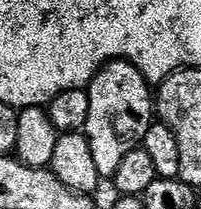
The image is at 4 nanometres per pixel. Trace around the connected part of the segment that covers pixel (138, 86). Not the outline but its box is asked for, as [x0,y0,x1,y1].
[83,61,155,179]

